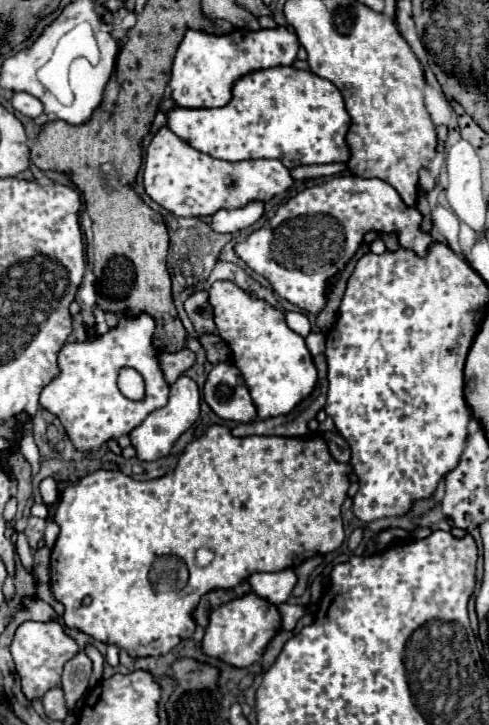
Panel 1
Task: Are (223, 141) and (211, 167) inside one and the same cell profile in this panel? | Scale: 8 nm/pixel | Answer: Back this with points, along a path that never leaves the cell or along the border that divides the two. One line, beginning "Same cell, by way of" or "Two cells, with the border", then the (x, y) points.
Two cells, with the border (191, 146), (195, 150), (210, 154), (213, 158), (219, 158), (219, 160), (226, 160), (227, 162), (245, 160)

